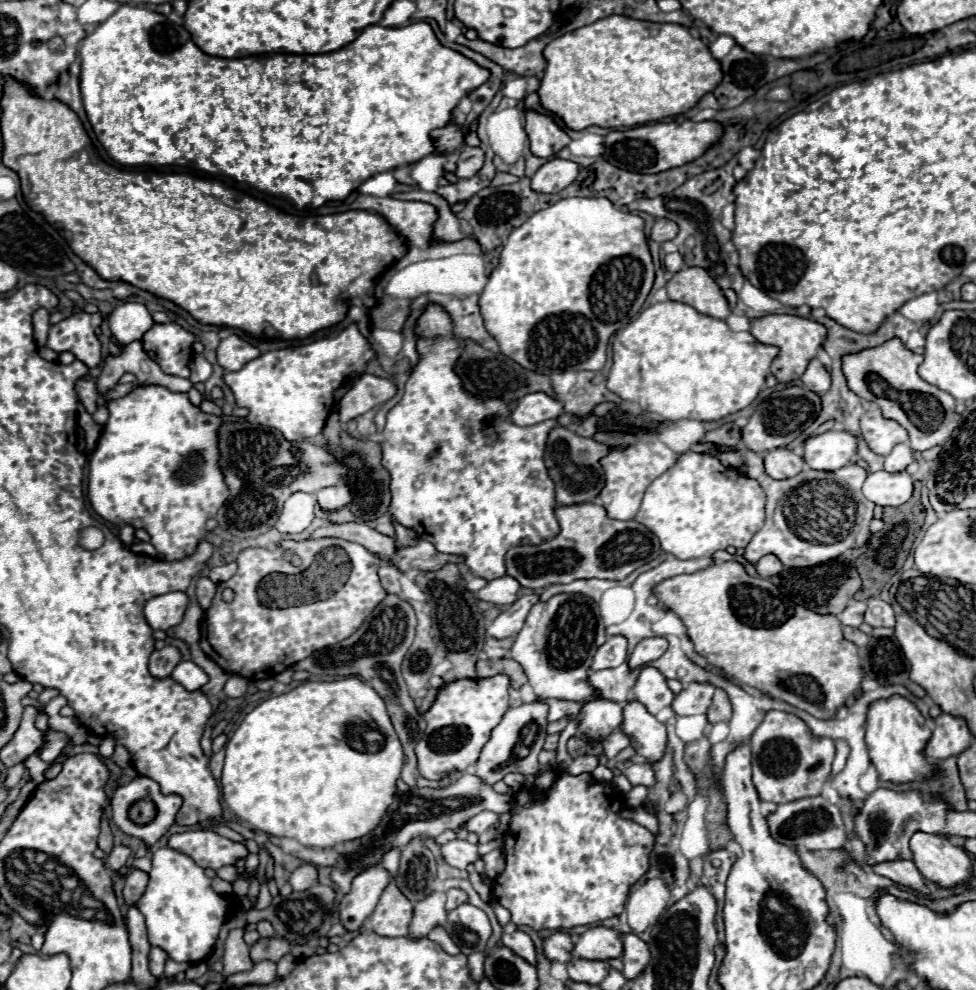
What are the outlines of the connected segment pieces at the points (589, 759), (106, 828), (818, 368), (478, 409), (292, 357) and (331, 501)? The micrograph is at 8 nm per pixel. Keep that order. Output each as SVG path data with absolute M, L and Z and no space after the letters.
M585 754L573 759L566 771L571 775L579 775L587 772L592 773L599 763L599 758L594 755Z
M104 812L102 814L102 822L100 822L100 838L98 838L98 846L110 854L112 846L114 846L114 840L112 840L112 832L110 832L110 820L108 820L108 814Z
M818 358L810 360L810 364L808 364L808 368L800 380L804 382L806 388L814 390L816 394L824 394L830 388L830 374L824 370L824 366L820 364Z
M436 304L428 306L428 310L420 316L420 322L418 322L418 328L416 332L420 334L420 340L418 340L418 352L420 352L420 362L418 366L412 370L408 382L406 382L406 390L404 390L404 396L402 400L388 412L386 416L386 426L384 426L384 442L382 442L382 464L384 468L388 468L388 472L392 474L392 484L390 484L390 490L392 490L392 504L390 504L390 510L388 510L388 518L402 524L404 528L410 528L416 532L416 536L420 540L428 540L434 544L434 548L442 554L454 554L454 556L460 556L464 558L464 566L460 566L460 572L462 572L462 580L466 576L478 576L478 578L484 578L484 580L494 580L494 578L500 578L506 574L506 564L504 564L504 556L510 548L514 546L534 546L534 544L542 544L542 542L548 542L552 538L558 536L560 532L560 526L558 526L558 520L554 516L554 508L556 508L556 500L554 500L554 484L548 476L548 470L544 466L544 448L546 448L546 440L548 440L548 434L552 428L558 426L558 420L544 420L536 426L526 426L526 428L520 428L516 426L512 420L510 420L510 406L506 400L502 398L482 398L482 396L474 396L470 394L468 390L464 390L464 384L462 384L462 378L456 374L456 362L458 362L458 348L460 344L454 340L452 336L452 320L450 316Z
M352 324L344 332L340 332L336 338L316 340L316 342L310 342L298 348L286 348L286 350L262 354L260 358L248 362L242 370L226 372L224 382L232 390L236 406L248 410L248 416L246 416L248 422L268 424L280 430L286 440L304 440L304 438L312 438L322 432L328 416L336 408L334 390L348 380L350 372L362 374L372 356L374 352L368 340L358 332L356 324Z
M346 484L342 486L330 486L330 488L322 488L320 492L316 492L316 498L318 498L318 504L326 510L336 510L340 506L346 506L350 504L352 500L352 494L350 494L350 488Z

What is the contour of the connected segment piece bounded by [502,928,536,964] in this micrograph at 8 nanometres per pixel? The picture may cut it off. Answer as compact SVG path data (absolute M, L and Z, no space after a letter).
M502 930L502 944L512 948L512 952L516 952L518 956L524 956L524 960L528 960L530 964L536 964L534 958L534 944L530 940L530 936L522 930L514 930L514 932L506 932Z

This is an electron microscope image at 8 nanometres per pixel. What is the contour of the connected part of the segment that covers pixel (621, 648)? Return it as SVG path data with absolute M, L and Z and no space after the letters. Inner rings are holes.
M612 636L610 640L606 640L606 644L600 646L596 656L594 656L592 670L620 666L626 660L626 656L628 656L626 646L628 646L628 642L626 642L624 636Z

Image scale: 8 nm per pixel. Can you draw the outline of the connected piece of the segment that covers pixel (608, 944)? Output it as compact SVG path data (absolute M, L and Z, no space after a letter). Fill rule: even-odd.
M594 926L580 934L580 938L574 942L572 958L610 960L620 956L620 948L620 932L604 926Z

